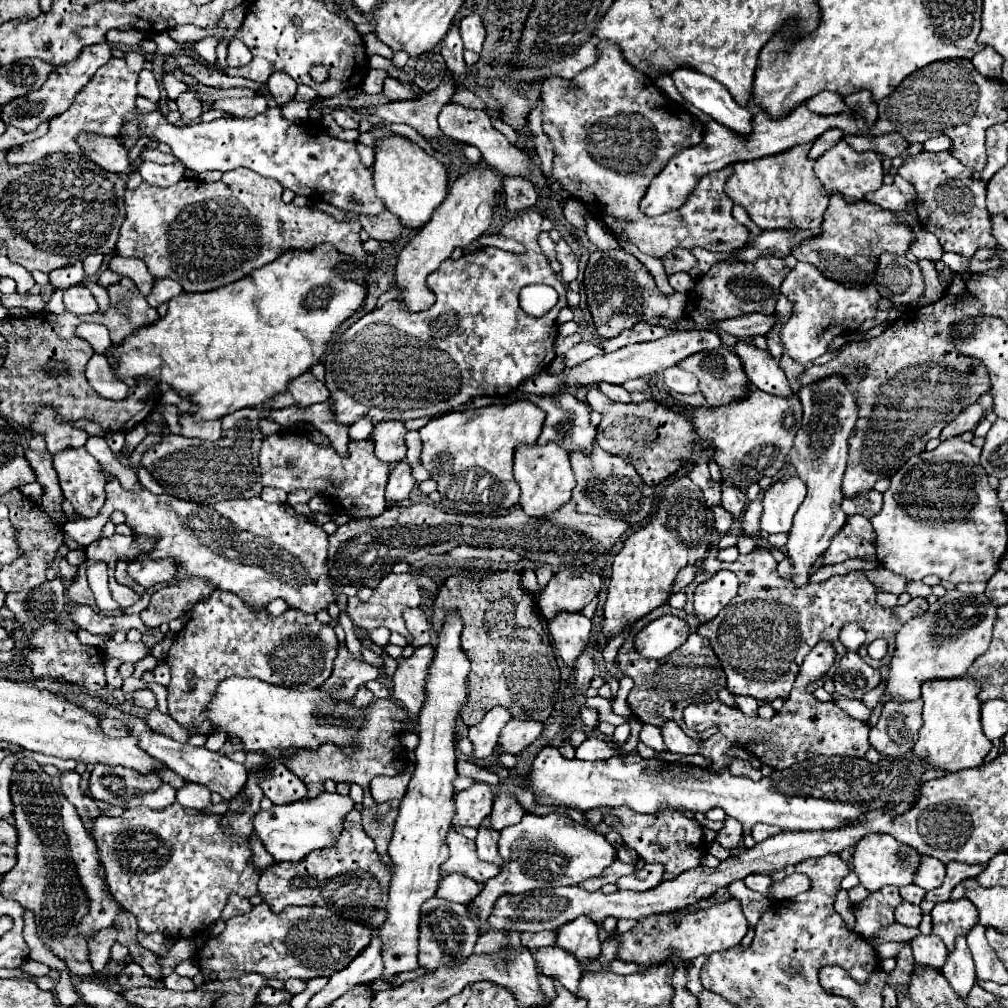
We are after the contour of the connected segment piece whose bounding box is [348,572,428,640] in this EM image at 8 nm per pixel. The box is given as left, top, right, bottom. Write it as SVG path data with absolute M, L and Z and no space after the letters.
M388 574L386 578L382 578L382 582L374 588L374 594L372 598L366 602L360 602L358 598L348 598L348 614L352 618L352 622L356 626L362 626L366 630L372 630L372 628L378 628L378 626L384 626L392 632L400 632L402 636L406 636L408 640L410 634L406 630L406 624L404 624L404 618L402 618L402 612L406 608L418 608L422 604L422 584L428 576L424 574Z

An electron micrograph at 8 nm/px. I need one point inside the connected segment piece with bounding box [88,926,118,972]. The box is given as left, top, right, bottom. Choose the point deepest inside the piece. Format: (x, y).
(100, 947)

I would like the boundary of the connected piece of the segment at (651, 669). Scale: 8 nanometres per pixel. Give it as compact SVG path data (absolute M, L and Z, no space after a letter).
M668 604L656 608L654 612L646 614L646 618L640 618L638 622L632 624L632 630L630 630L630 636L626 638L624 646L620 648L618 652L618 668L630 676L634 680L634 688L630 690L628 694L628 706L630 710L642 720L642 722L648 722L648 724L654 724L658 726L664 718L670 718L670 720L676 720L676 724L688 734L690 730L686 728L684 724L684 718L682 718L682 712L688 704L696 704L696 702L710 702L710 700L716 700L716 694L720 688L726 686L726 676L722 672L722 666L720 666L720 660L718 656L714 654L714 650L710 648L708 640L704 640L702 636L698 636L698 632L692 628L690 630L690 636L688 640L672 652L672 656L664 658L664 660L648 660L648 658L642 658L636 648L632 646L634 644L634 638L636 634L646 628L652 620L658 620L660 616L664 614L674 614L674 616L682 616L686 614L684 610L676 610Z

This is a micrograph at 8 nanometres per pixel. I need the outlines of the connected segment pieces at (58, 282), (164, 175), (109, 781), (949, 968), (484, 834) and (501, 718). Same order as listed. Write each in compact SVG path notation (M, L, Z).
M78 260L78 264L70 264L70 266L64 266L64 268L58 268L54 272L48 274L50 276L50 284L54 288L70 288L74 284L80 284L84 280L84 266L82 266L82 260Z
M142 162L138 166L138 172L146 184L158 186L158 188L168 188L176 184L178 180L184 178L184 166L182 164L170 164L170 166L160 166L152 162Z
M118 766L118 770L112 770L112 774L108 774L108 768L106 768L106 774L104 774L102 768L94 768L92 776L90 776L90 794L96 800L104 800L104 802L108 802L112 806L124 808L124 804L126 804L128 798L136 796L138 792L152 792L160 784L162 784L162 780L156 774L152 774L152 772L150 774L140 774L136 770L128 770L128 768Z
M966 936L956 938L956 946L952 952L948 952L946 964L942 966L942 974L948 978L950 986L960 996L968 996L970 988L976 982L976 974L974 974L974 962L970 950L966 946Z
M490 821L482 822L482 826L478 828L478 835L476 836L476 850L478 850L478 858L480 860L494 862L496 866L504 864L502 856L498 854L498 838L500 838L500 832L490 826Z
M496 706L496 708L492 708L492 710L486 712L486 716L482 718L480 724L476 724L476 726L470 728L468 736L470 736L472 744L474 744L472 756L476 760L486 758L486 756L490 756L494 752L494 748L498 746L498 736L500 736L502 728L506 726L506 722L510 718L512 716L510 716L510 712L506 708Z

